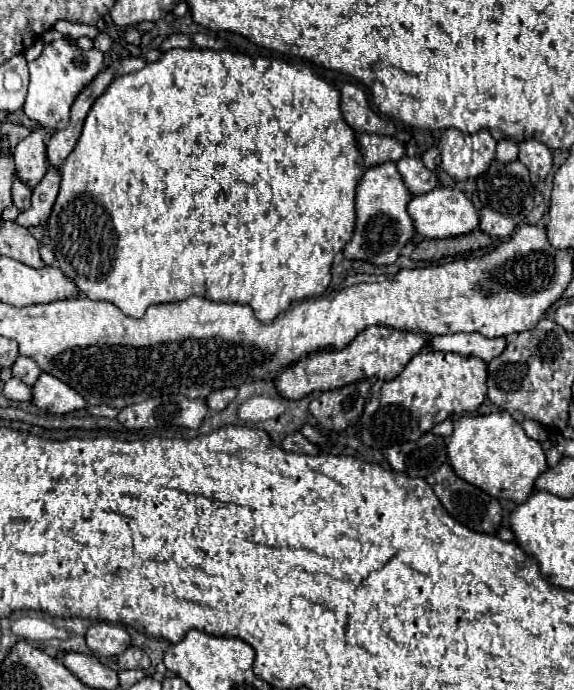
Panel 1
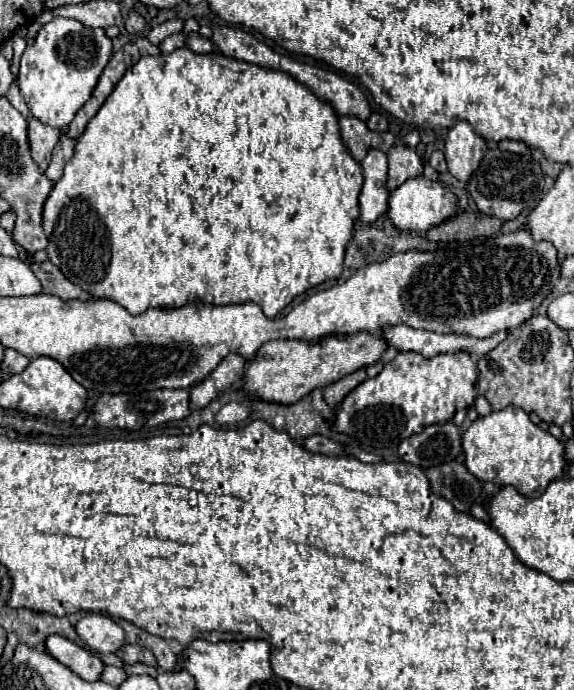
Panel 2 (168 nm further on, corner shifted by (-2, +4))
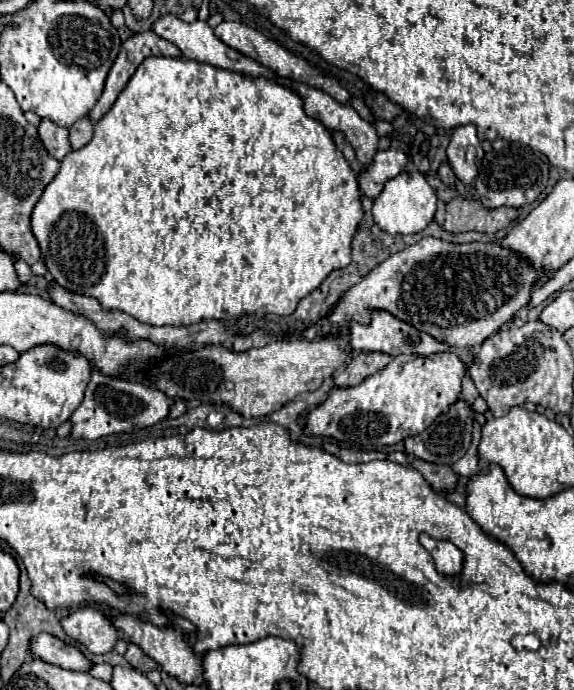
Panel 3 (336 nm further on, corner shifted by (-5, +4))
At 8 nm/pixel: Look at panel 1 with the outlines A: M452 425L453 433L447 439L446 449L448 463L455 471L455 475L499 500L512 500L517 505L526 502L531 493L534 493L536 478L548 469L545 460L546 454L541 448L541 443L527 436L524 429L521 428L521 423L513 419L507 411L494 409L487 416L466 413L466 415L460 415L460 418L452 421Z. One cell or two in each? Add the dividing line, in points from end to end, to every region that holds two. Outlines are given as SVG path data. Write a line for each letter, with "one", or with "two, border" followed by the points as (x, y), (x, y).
A: one

